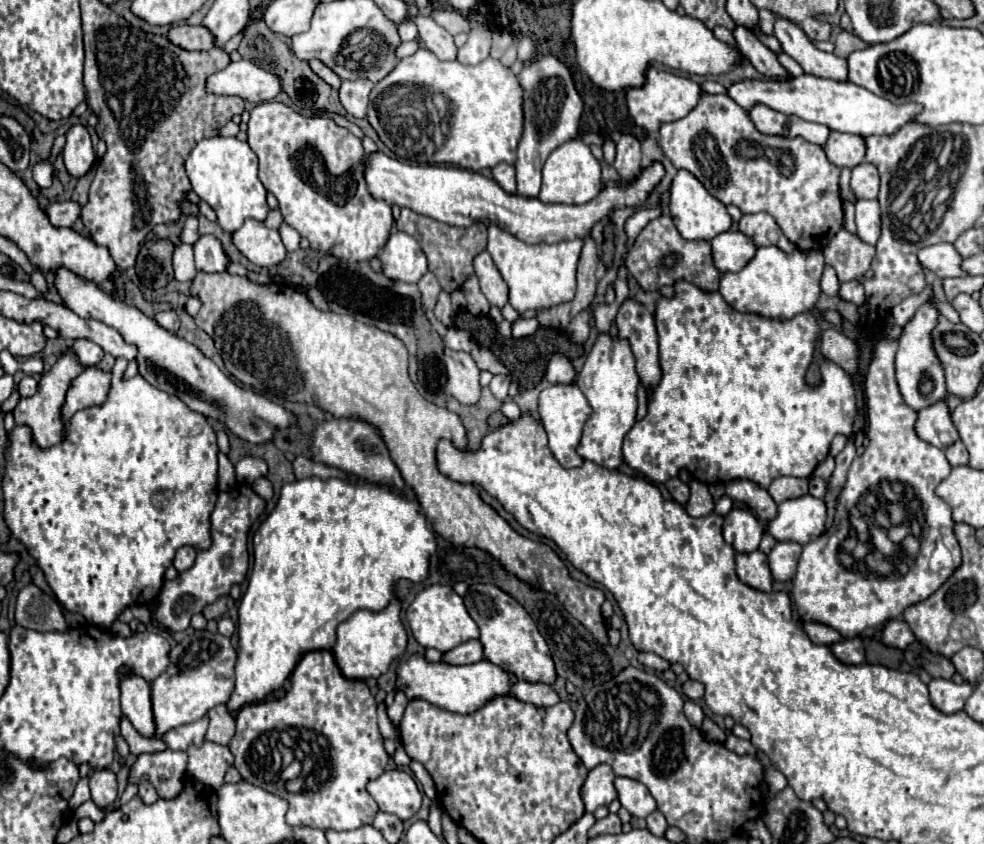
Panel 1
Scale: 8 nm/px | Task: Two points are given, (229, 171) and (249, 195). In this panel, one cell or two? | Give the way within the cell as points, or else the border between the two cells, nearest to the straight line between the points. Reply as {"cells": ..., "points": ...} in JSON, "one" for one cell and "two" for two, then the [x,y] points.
{"cells":"one","points":[[245,196]]}

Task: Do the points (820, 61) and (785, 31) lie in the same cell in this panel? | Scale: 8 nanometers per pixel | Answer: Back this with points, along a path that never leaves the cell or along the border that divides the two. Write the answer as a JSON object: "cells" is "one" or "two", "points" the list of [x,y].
{"cells":"one","points":[[807,49],[791,47],[786,39]]}

